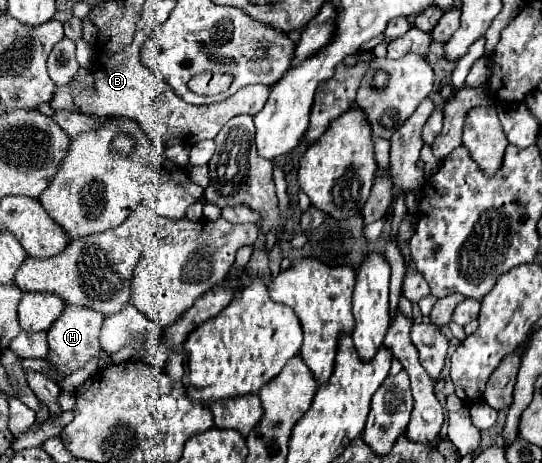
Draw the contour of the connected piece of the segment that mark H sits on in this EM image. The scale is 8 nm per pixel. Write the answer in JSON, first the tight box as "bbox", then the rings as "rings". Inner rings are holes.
{"bbox":[46,306,104,376],"rings":[[[66,306],[60,314],[60,318],[50,326],[48,330],[48,356],[46,362],[50,364],[52,370],[56,370],[62,376],[68,376],[80,368],[86,366],[92,358],[100,354],[100,326],[102,326],[104,316],[100,312],[92,312],[88,308],[76,308],[76,306]]]}

